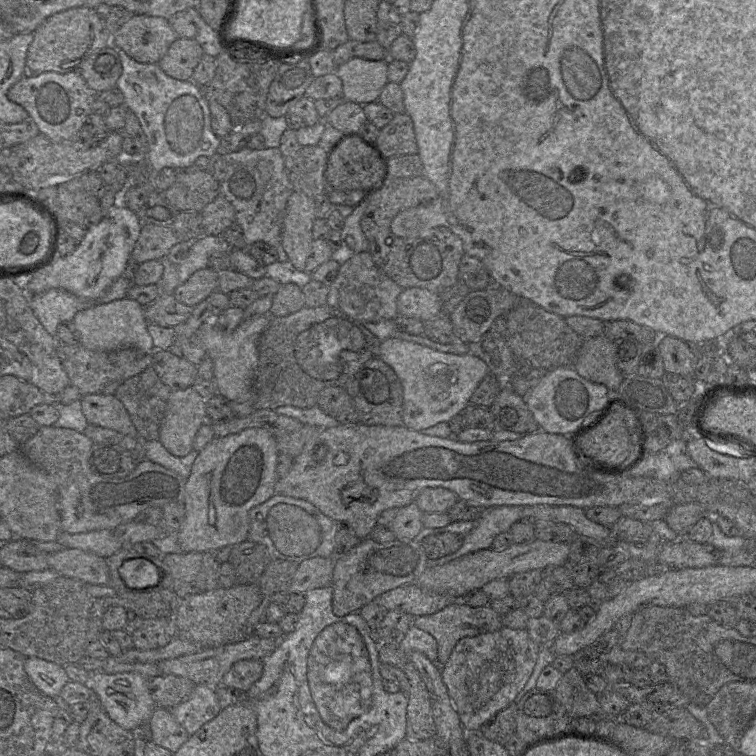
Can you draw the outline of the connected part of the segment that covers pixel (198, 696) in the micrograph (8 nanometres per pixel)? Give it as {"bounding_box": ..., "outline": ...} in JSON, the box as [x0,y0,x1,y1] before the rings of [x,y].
{"bounding_box":[170,685,221,736],"outline":[[[196,685],[191,695],[171,708],[170,712],[191,736],[204,724],[213,720],[221,710],[216,688]]]}

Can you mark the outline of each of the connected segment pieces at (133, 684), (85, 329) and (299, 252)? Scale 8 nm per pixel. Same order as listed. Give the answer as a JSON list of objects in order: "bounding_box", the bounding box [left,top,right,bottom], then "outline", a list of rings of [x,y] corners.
[{"bounding_box":[90,673,157,731],"outline":[[[90,673],[90,687],[98,696],[107,715],[122,728],[134,731],[148,724],[157,706],[150,694],[149,680],[139,673]]]},{"bounding_box":[73,298,156,353],"outline":[[[131,298],[117,299],[109,303],[96,303],[79,311],[73,323],[79,332],[80,344],[94,351],[112,351],[119,348],[135,348],[145,353],[156,349],[148,332],[145,307]]]},{"bounding_box":[281,190,315,270],"outline":[[[294,190],[285,211],[281,245],[292,265],[305,270],[306,259],[313,242],[315,200],[303,192]]]}]

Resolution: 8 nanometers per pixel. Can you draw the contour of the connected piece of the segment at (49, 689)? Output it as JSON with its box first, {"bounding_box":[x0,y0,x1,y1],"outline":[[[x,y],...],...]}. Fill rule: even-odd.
{"bounding_box":[24,657,69,698],"outline":[[[27,657],[24,669],[34,685],[46,696],[59,698],[69,678],[64,667],[36,657]]]}

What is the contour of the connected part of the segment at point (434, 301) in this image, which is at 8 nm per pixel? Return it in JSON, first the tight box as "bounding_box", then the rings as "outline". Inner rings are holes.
{"bounding_box":[397,287,442,321],"outline":[[[418,287],[402,289],[397,299],[397,312],[421,321],[435,319],[442,314],[440,296]]]}

